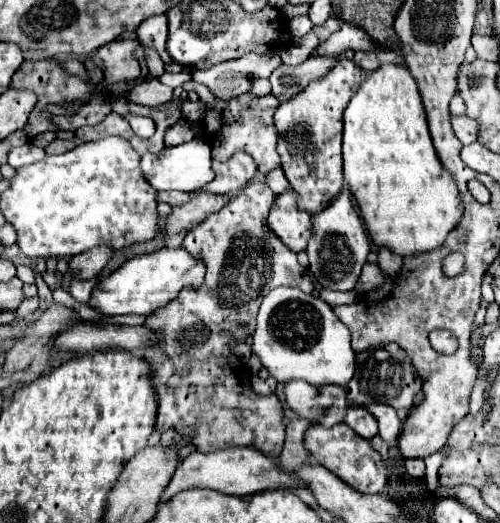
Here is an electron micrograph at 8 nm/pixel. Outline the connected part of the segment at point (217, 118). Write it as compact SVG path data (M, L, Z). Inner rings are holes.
M186 81L182 85L186 93L192 93L200 97L204 107L208 109L204 117L200 119L200 135L210 139L210 147L214 153L216 161L228 161L236 149L242 149L254 157L258 163L258 171L262 175L268 175L272 169L280 167L280 157L276 153L276 143L278 143L278 131L274 127L274 111L278 109L280 101L274 95L268 97L256 97L252 93L244 93L240 97L222 101L214 97L214 93L196 81ZM266 101L266 103L264 103ZM208 121L208 123L206 123Z

